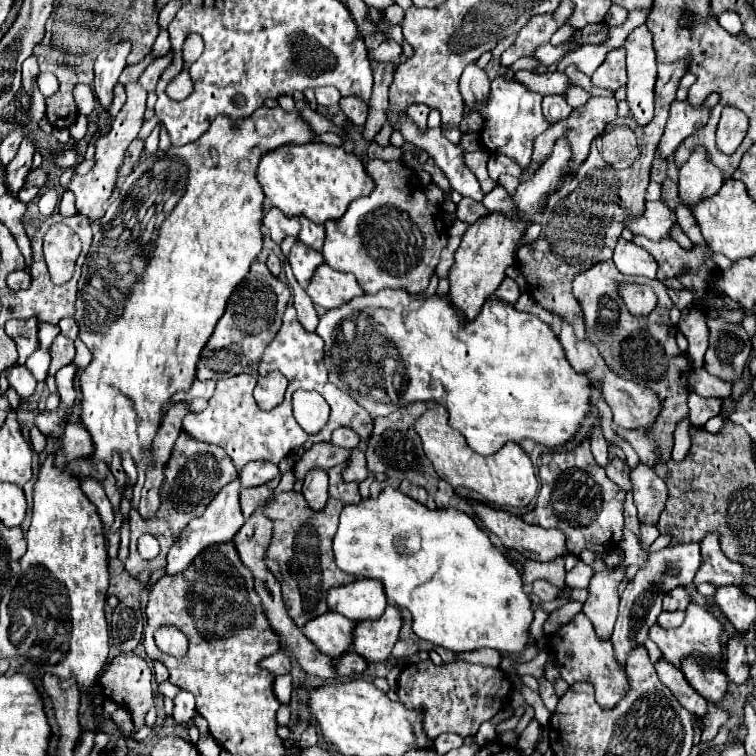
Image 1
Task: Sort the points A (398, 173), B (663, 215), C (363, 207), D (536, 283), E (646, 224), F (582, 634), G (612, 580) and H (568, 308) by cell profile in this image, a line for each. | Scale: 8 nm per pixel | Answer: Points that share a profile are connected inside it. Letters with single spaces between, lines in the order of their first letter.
A C
B E
D H
F
G

